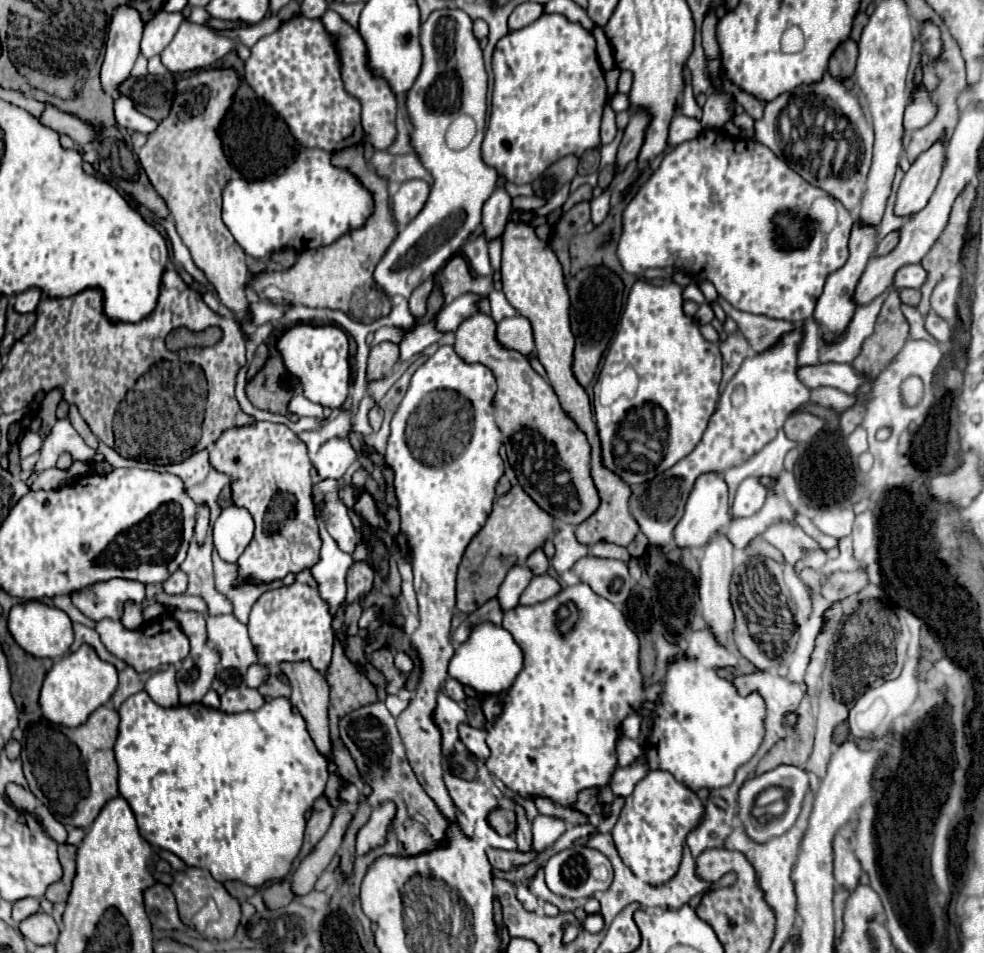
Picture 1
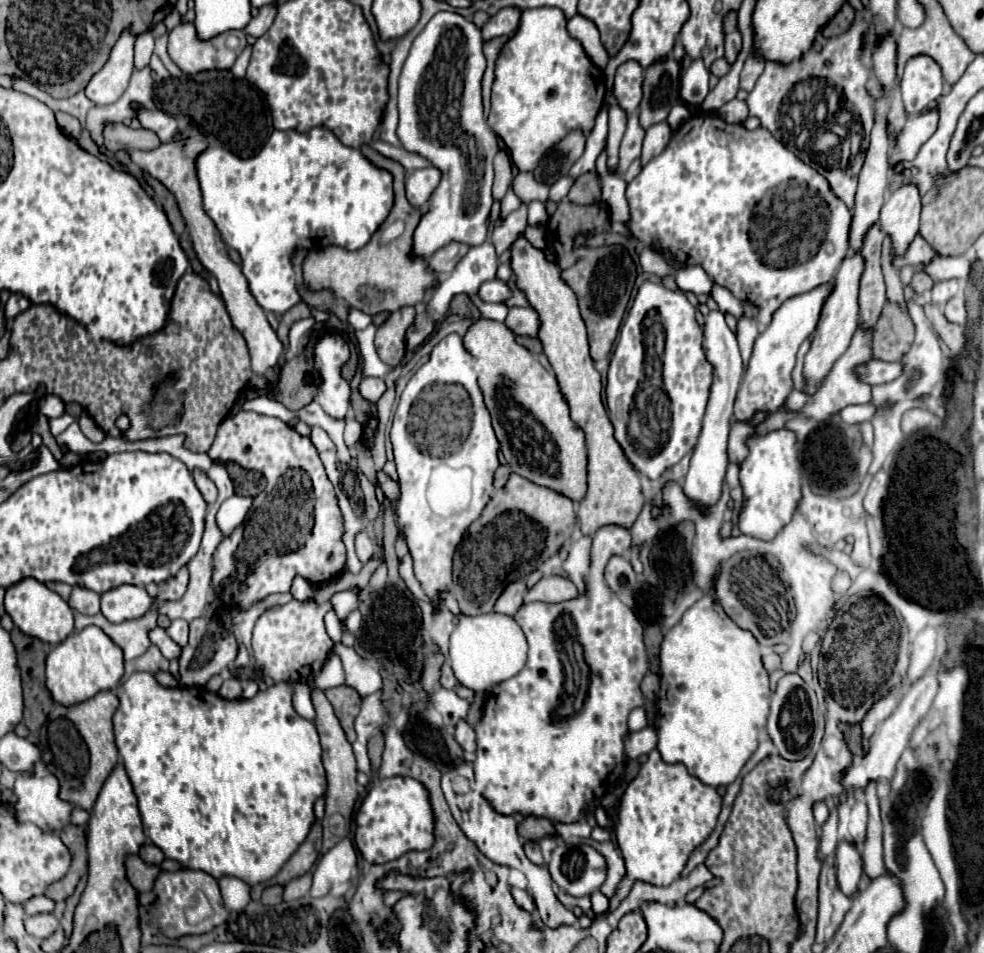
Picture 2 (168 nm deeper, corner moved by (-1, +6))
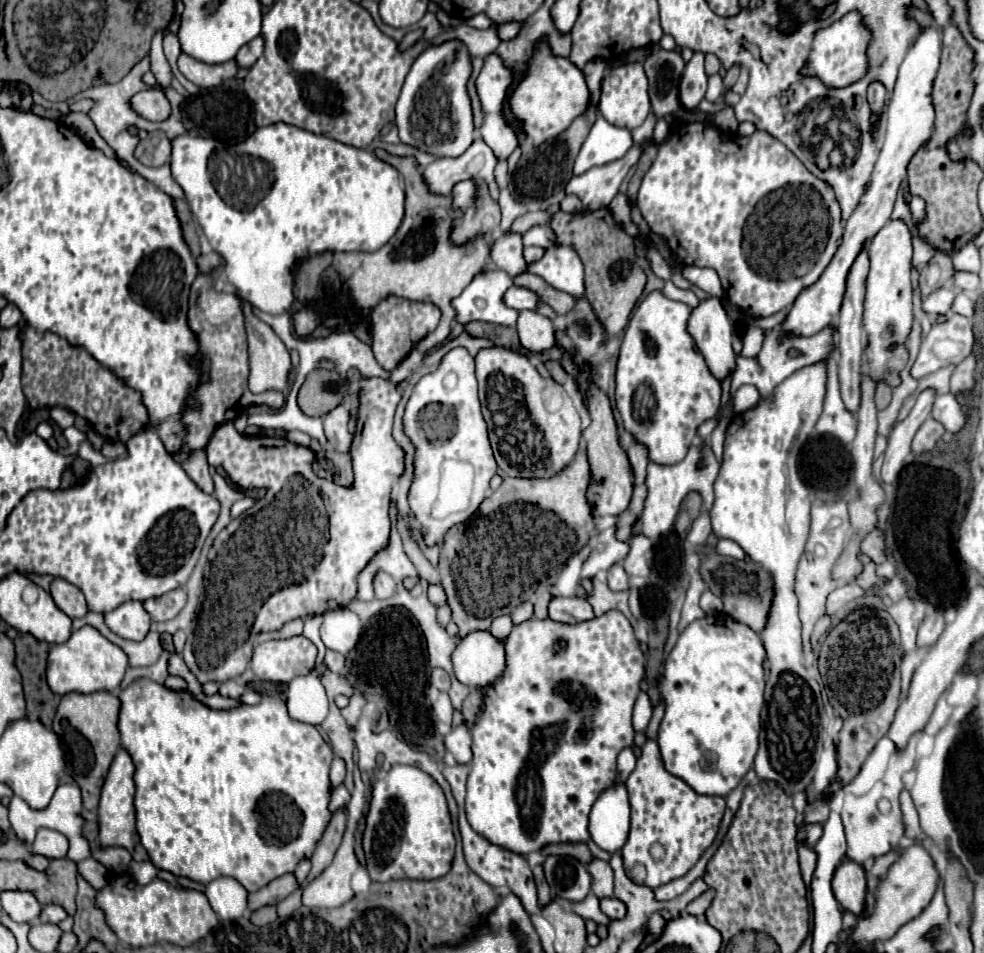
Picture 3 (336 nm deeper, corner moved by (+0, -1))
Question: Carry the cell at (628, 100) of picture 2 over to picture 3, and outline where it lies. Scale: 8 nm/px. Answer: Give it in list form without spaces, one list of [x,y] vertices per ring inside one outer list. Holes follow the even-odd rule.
[[[626,63],[608,71],[602,81],[602,95],[598,103],[598,113],[612,125],[636,129],[644,123],[650,113],[650,97],[648,97],[648,79],[642,63]]]

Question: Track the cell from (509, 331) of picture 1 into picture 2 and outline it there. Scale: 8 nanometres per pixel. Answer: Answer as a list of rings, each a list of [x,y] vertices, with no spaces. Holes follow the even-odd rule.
[[[509,308],[509,314],[505,318],[505,326],[513,330],[517,336],[537,336],[539,330],[539,318],[533,308]]]

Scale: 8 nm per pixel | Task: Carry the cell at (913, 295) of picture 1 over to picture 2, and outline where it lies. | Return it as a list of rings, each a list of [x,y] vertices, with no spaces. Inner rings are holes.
[[[915,272],[913,282],[911,282],[911,288],[913,288],[915,294],[923,294],[923,292],[927,292],[927,290],[931,290],[931,286],[933,286],[933,280],[931,280],[927,274],[923,274],[923,272]]]

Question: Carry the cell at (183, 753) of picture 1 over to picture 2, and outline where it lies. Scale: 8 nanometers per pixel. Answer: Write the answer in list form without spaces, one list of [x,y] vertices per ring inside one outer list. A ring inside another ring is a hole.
[[[135,672],[125,684],[117,688],[119,708],[113,718],[115,726],[115,744],[119,748],[119,756],[127,770],[127,776],[133,784],[135,796],[139,800],[139,812],[143,820],[143,830],[147,838],[163,850],[167,858],[181,862],[185,868],[203,870],[213,878],[233,876],[243,880],[245,884],[253,886],[259,882],[271,880],[283,864],[291,858],[291,854],[299,848],[299,844],[307,838],[311,824],[315,822],[313,804],[319,796],[325,794],[327,780],[325,770],[321,764],[321,746],[319,736],[313,722],[301,718],[293,708],[293,686],[279,682],[269,686],[265,692],[257,692],[251,700],[223,700],[217,694],[209,692],[207,688],[163,688],[157,684],[155,676],[149,672]]]

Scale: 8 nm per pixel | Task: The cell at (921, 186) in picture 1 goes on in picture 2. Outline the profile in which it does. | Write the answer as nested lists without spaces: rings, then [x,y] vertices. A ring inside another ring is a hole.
[[[903,184],[885,200],[879,226],[885,234],[891,236],[891,248],[897,254],[903,254],[919,232],[921,208],[923,204],[917,184]]]

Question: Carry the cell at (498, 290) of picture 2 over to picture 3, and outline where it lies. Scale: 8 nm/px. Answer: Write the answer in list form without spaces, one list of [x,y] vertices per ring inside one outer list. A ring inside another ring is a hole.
[[[510,287],[504,295],[504,303],[508,307],[518,309],[518,311],[522,311],[522,309],[532,309],[534,311],[536,305],[540,303],[540,297],[526,287]]]

